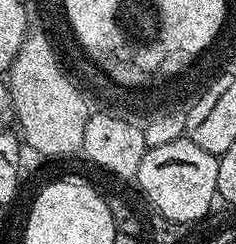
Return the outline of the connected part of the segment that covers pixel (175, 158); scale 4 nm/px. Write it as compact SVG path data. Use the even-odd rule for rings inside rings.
M180 139L161 147L148 149L141 159L137 184L144 193L146 204L156 209L169 221L190 223L199 221L217 201L217 171L219 158L209 151L201 151L197 143Z

